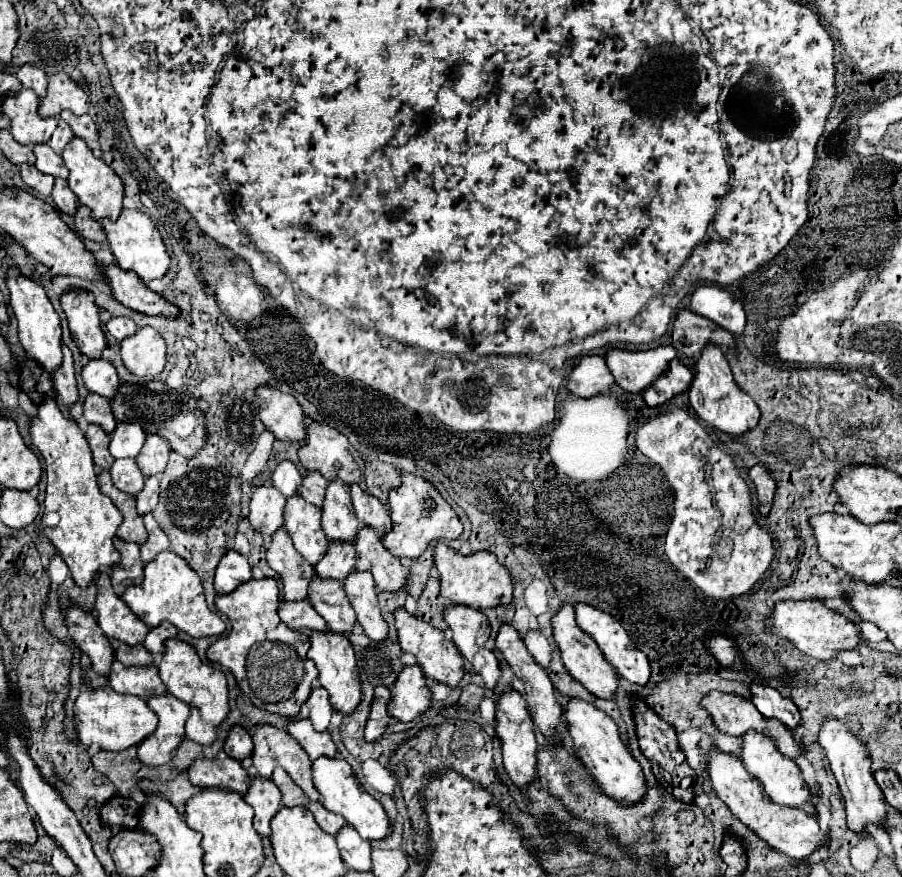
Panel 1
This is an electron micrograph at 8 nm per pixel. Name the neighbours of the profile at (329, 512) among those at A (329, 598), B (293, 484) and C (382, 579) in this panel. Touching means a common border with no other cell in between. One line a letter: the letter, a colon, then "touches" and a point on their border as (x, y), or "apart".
A: apart
B: apart
C: touches (356, 535)

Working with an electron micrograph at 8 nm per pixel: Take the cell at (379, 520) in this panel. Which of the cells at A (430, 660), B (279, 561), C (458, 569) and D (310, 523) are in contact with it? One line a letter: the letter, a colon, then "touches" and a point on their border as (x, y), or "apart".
A: apart
B: apart
C: apart
D: apart

